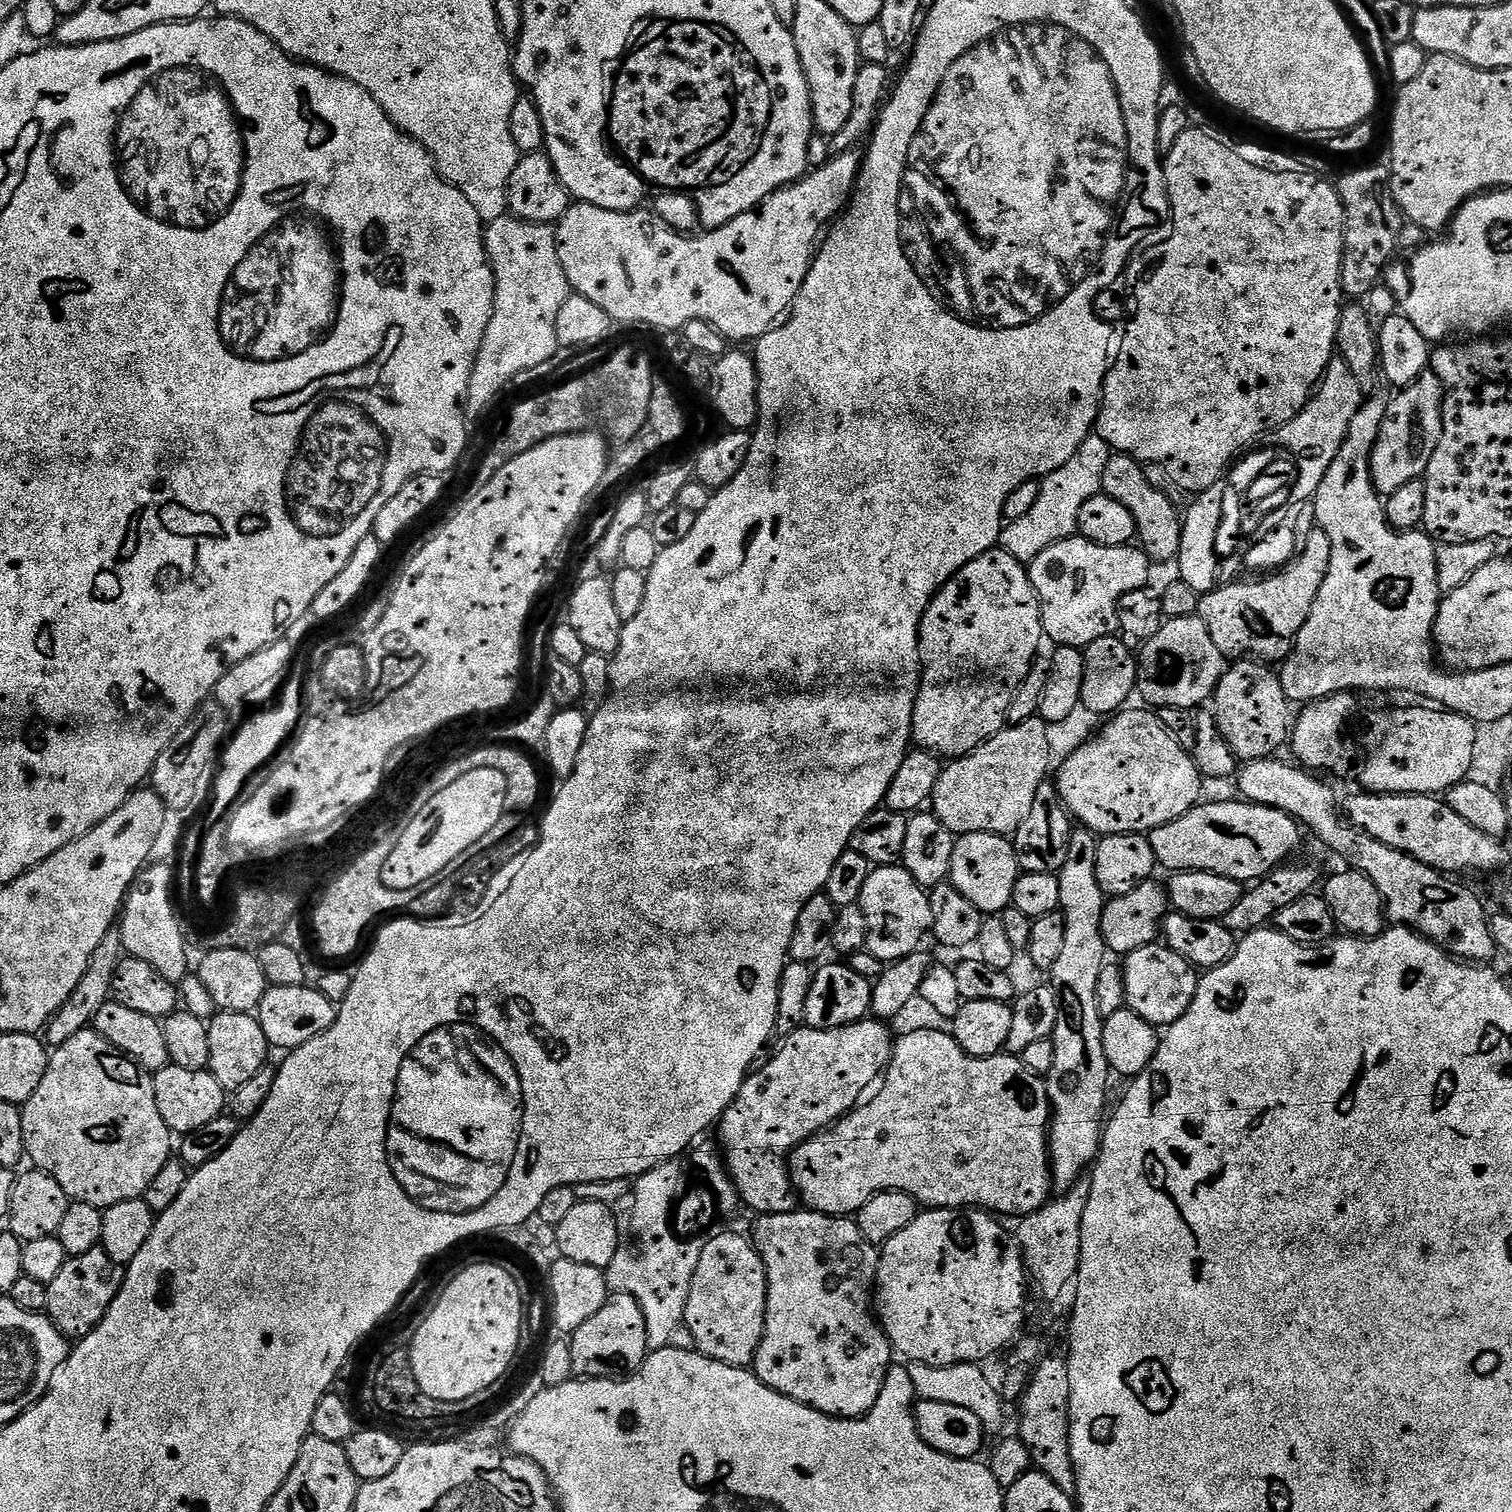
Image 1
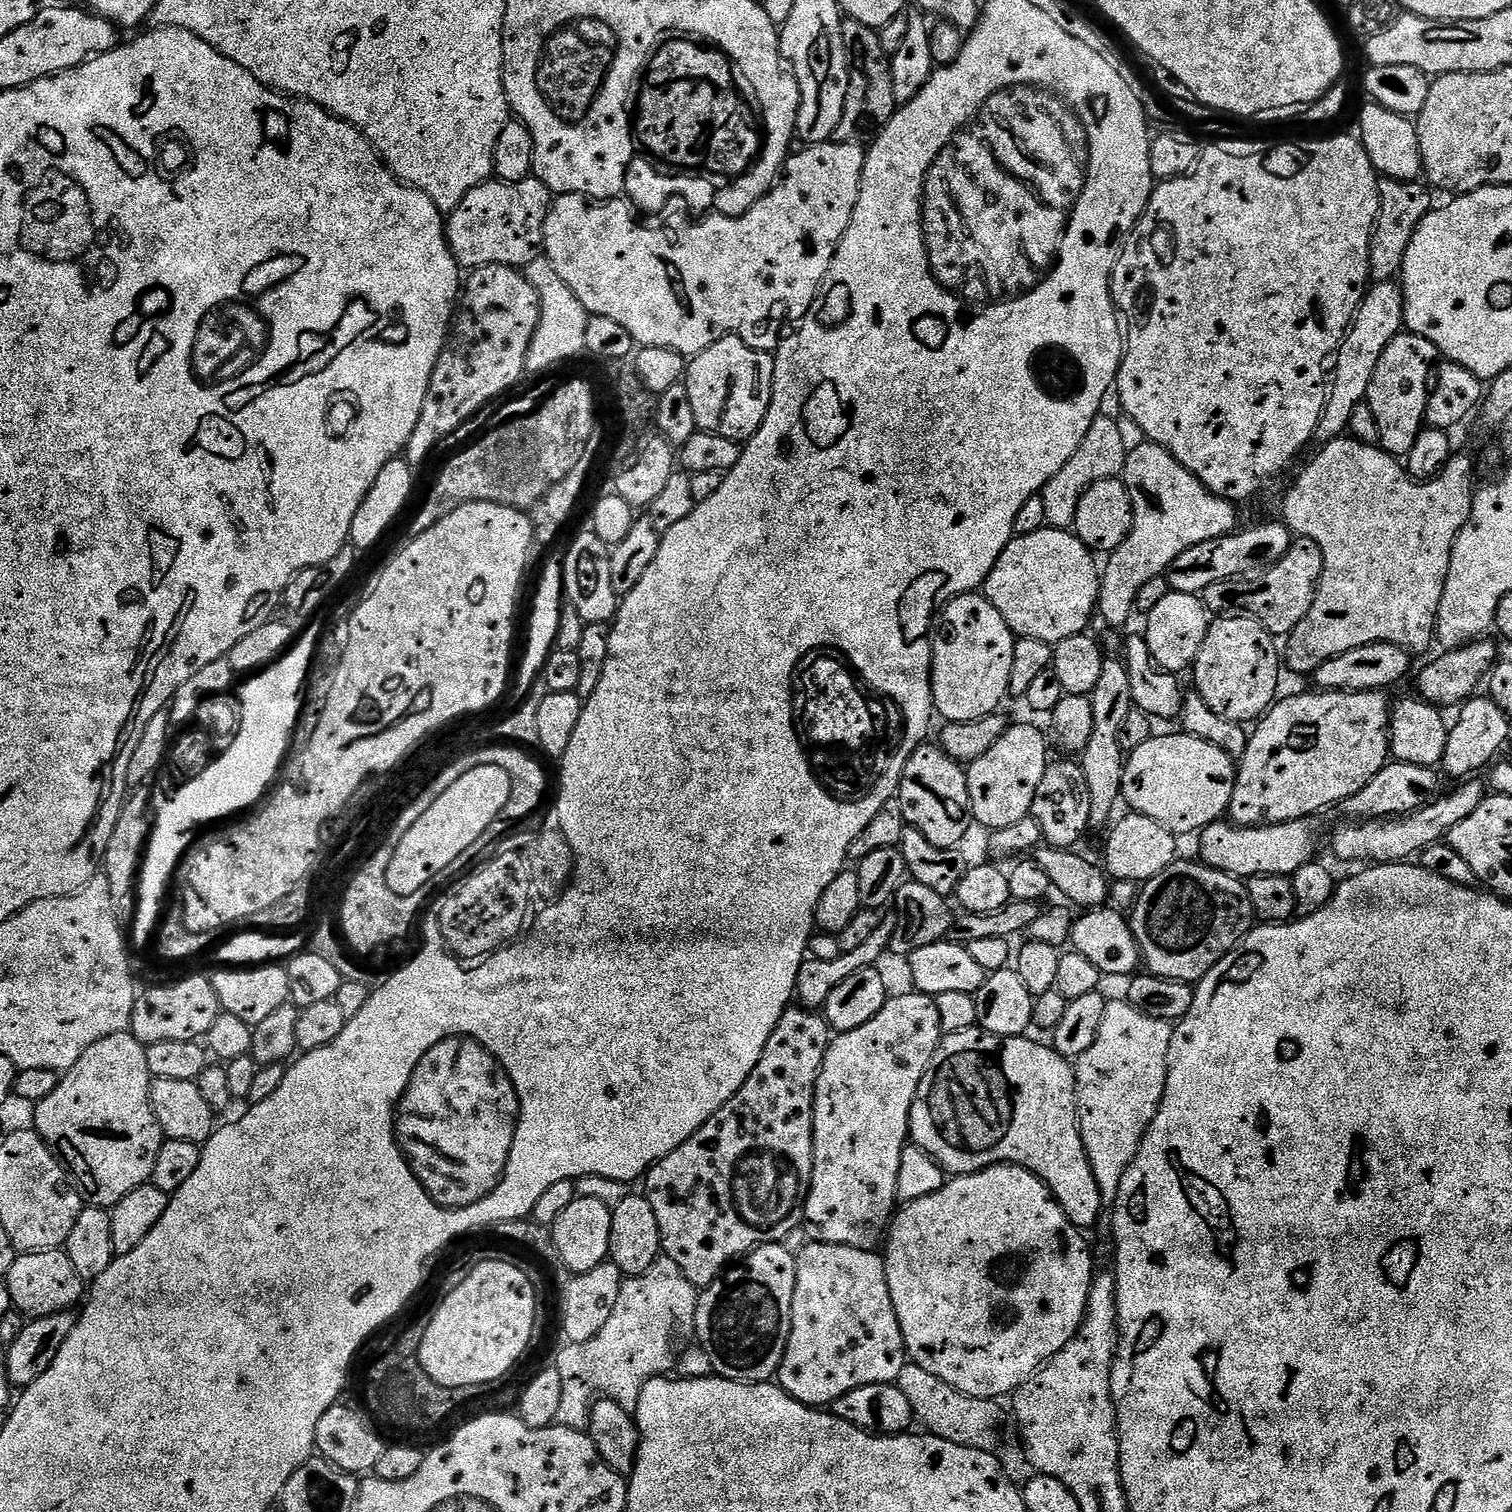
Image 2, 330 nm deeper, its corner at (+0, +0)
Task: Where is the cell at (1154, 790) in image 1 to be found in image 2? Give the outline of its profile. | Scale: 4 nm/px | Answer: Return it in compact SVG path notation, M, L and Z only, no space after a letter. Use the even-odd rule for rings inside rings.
M1160 734L1153 735L1152 739L1142 742L1142 746L1138 746L1138 750L1127 753L1124 762L1124 777L1122 778L1122 800L1126 805L1129 804L1131 811L1138 816L1145 816L1154 822L1158 822L1164 829L1177 837L1183 838L1187 832L1199 834L1208 828L1211 824L1217 823L1221 819L1220 816L1229 811L1232 806L1232 795L1234 794L1234 786L1236 785L1236 769L1237 765L1234 763L1233 757L1226 754L1226 750L1219 743L1211 740L1205 740L1203 736L1193 736L1191 734L1183 734L1184 736L1160 736Z

